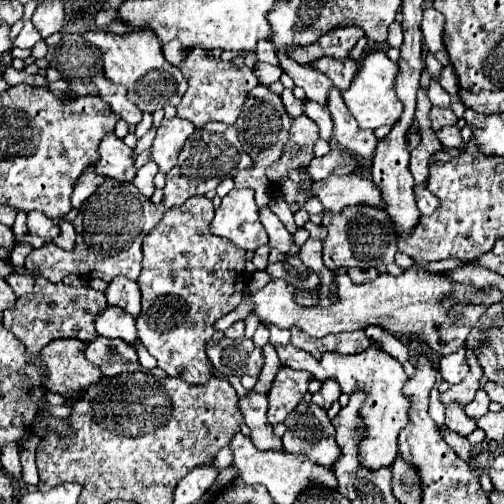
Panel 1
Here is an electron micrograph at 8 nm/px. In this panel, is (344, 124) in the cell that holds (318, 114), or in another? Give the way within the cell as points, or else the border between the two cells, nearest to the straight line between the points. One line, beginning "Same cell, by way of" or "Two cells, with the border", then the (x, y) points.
Two cells, with the border (326, 105), (328, 108), (328, 113), (330, 113), (332, 118), (332, 137), (334, 138), (335, 144)

